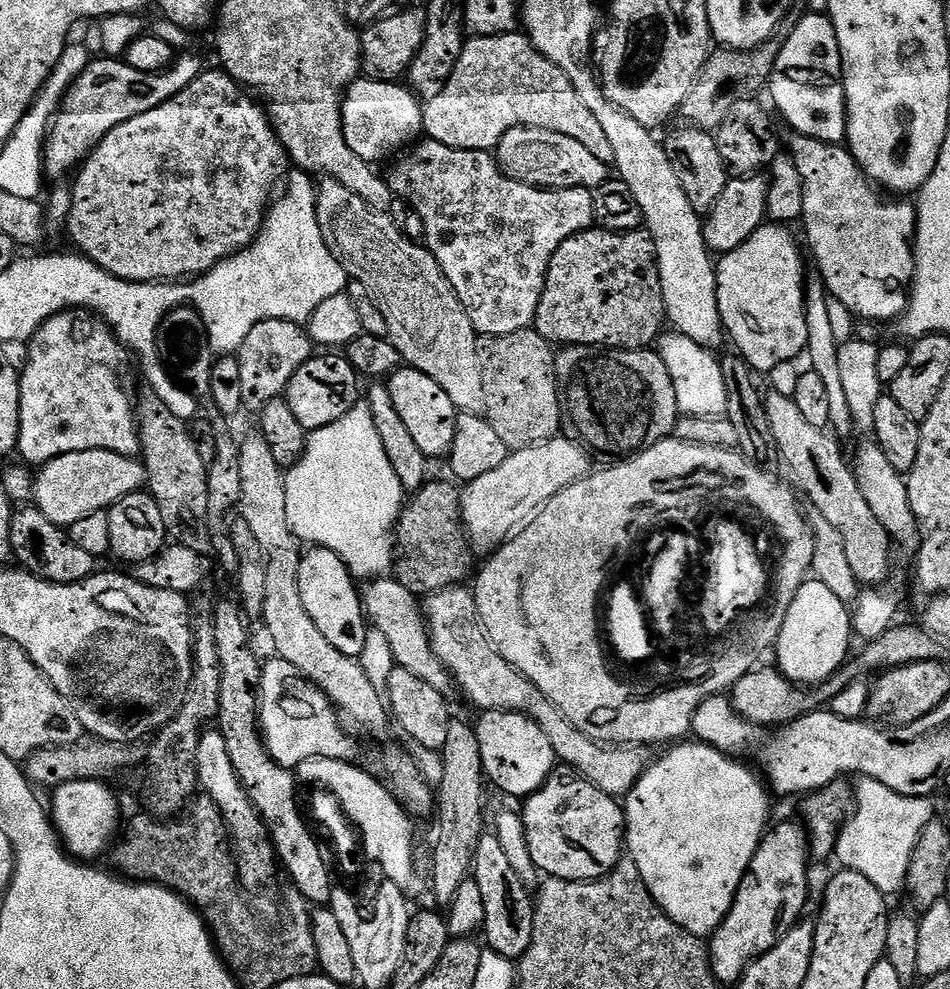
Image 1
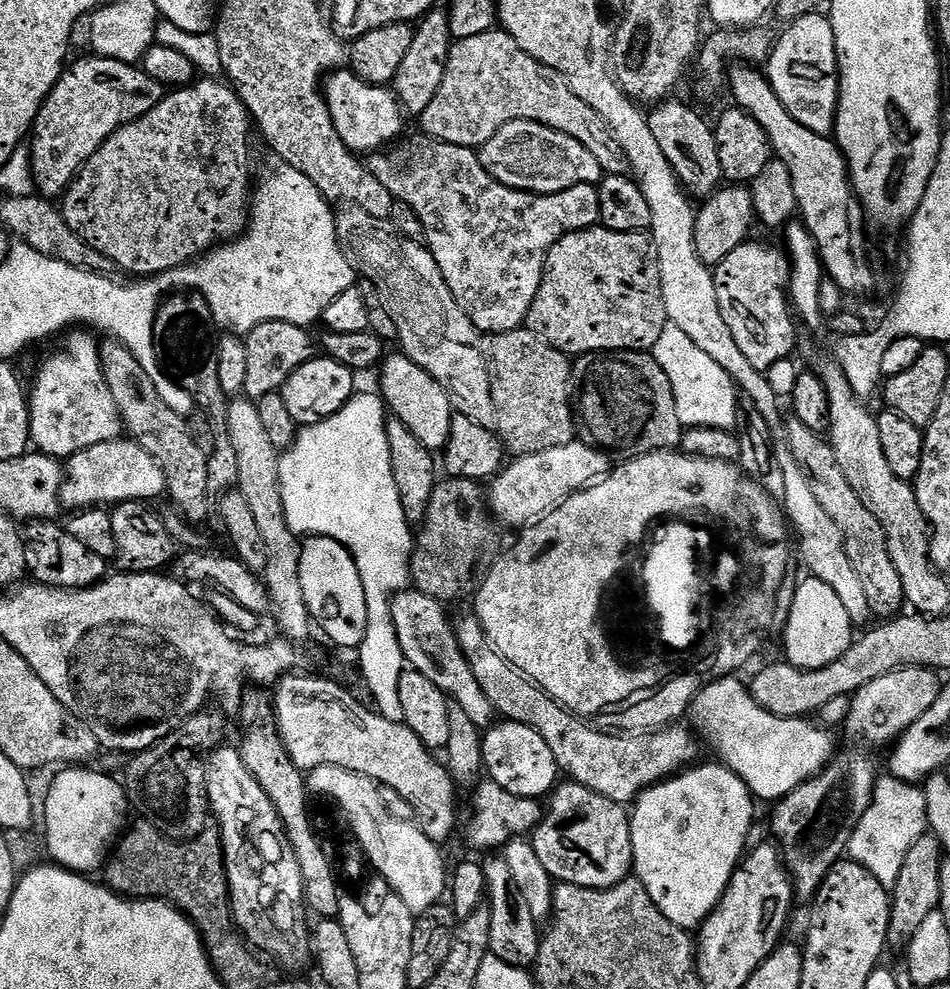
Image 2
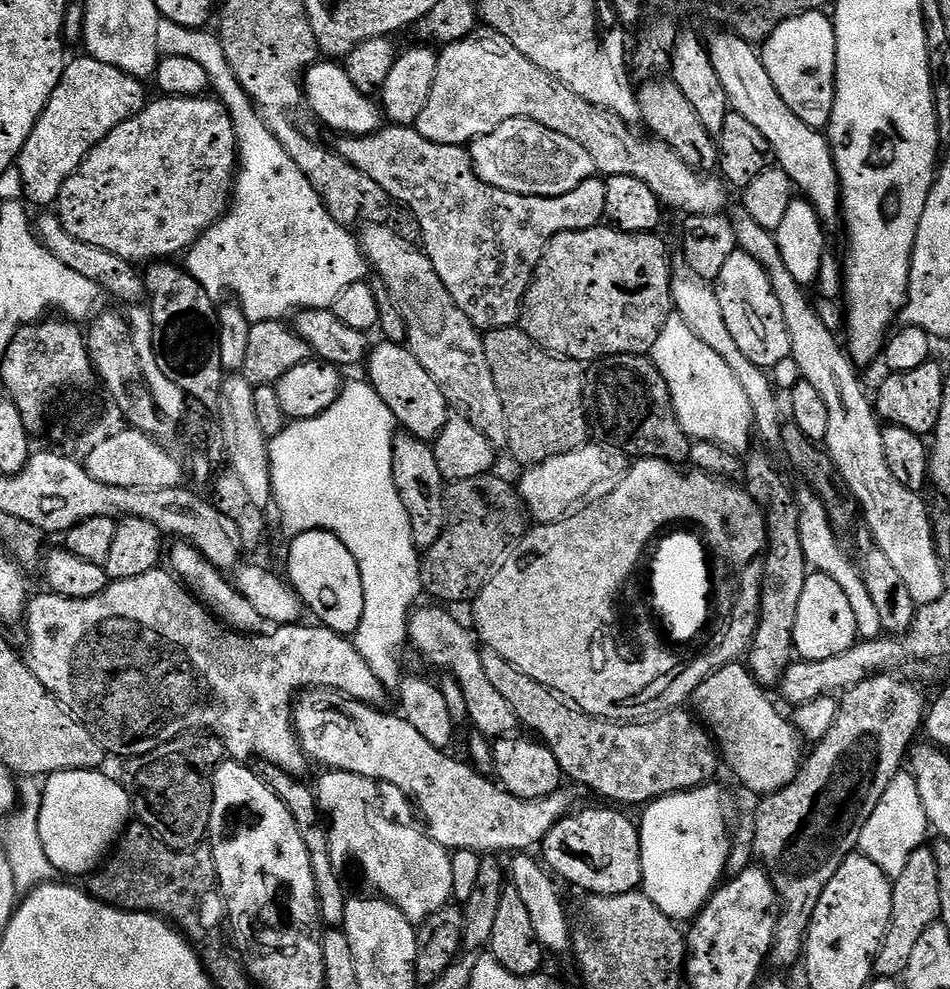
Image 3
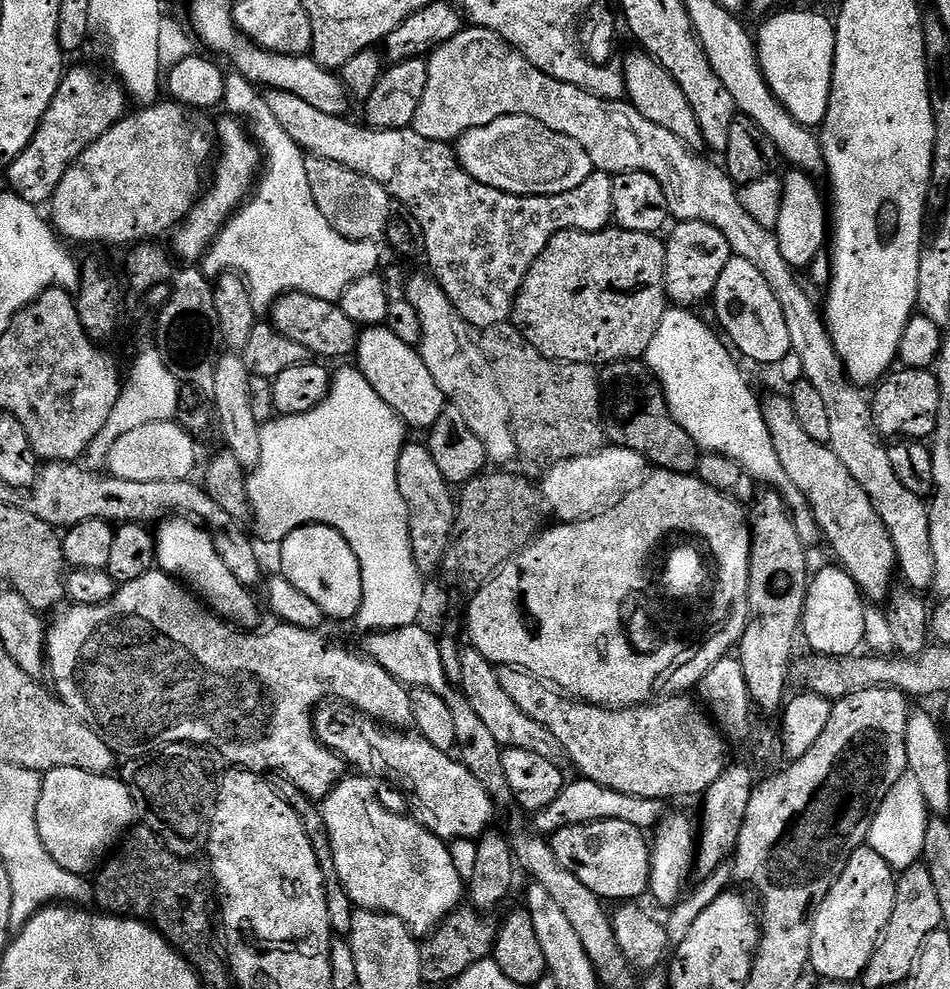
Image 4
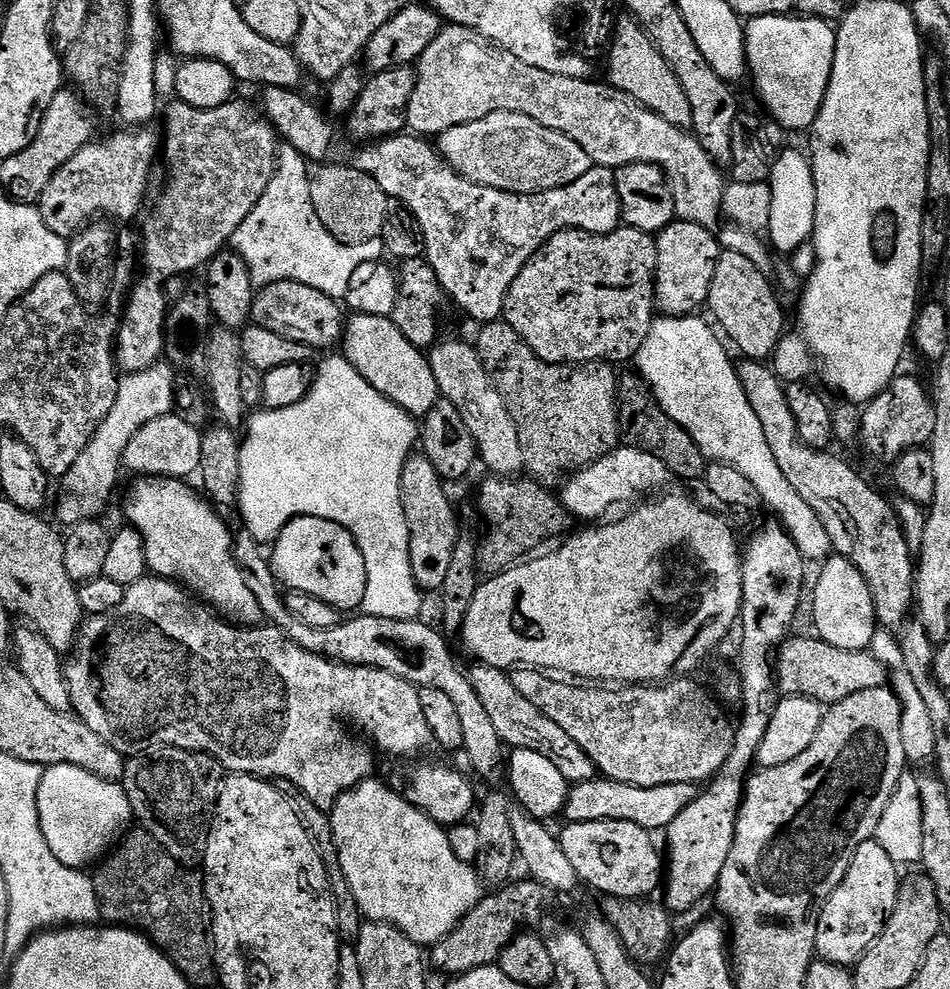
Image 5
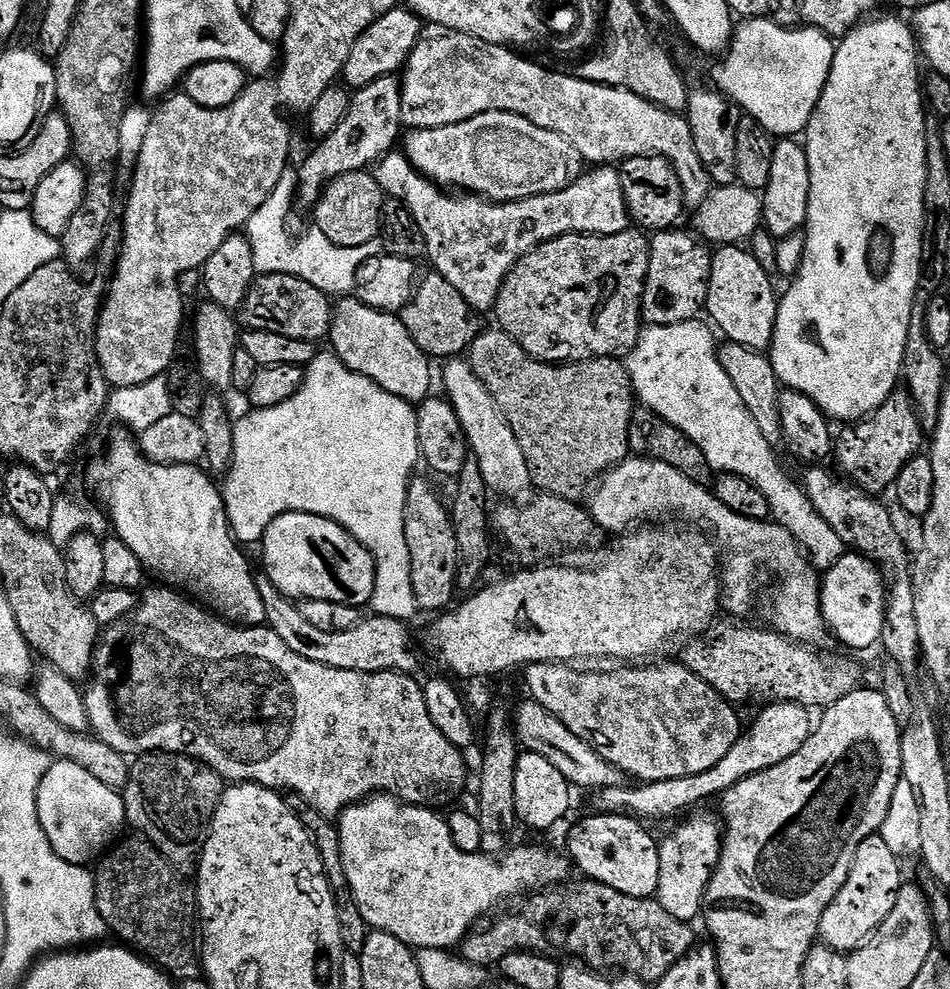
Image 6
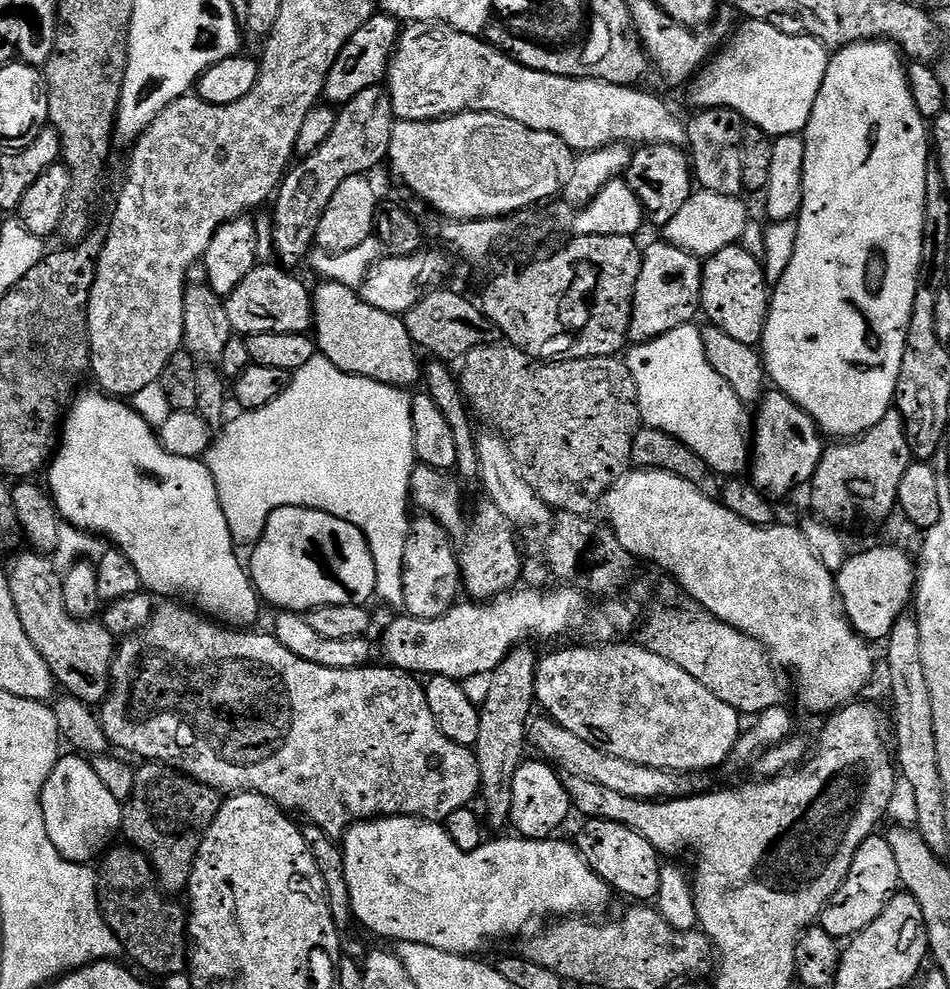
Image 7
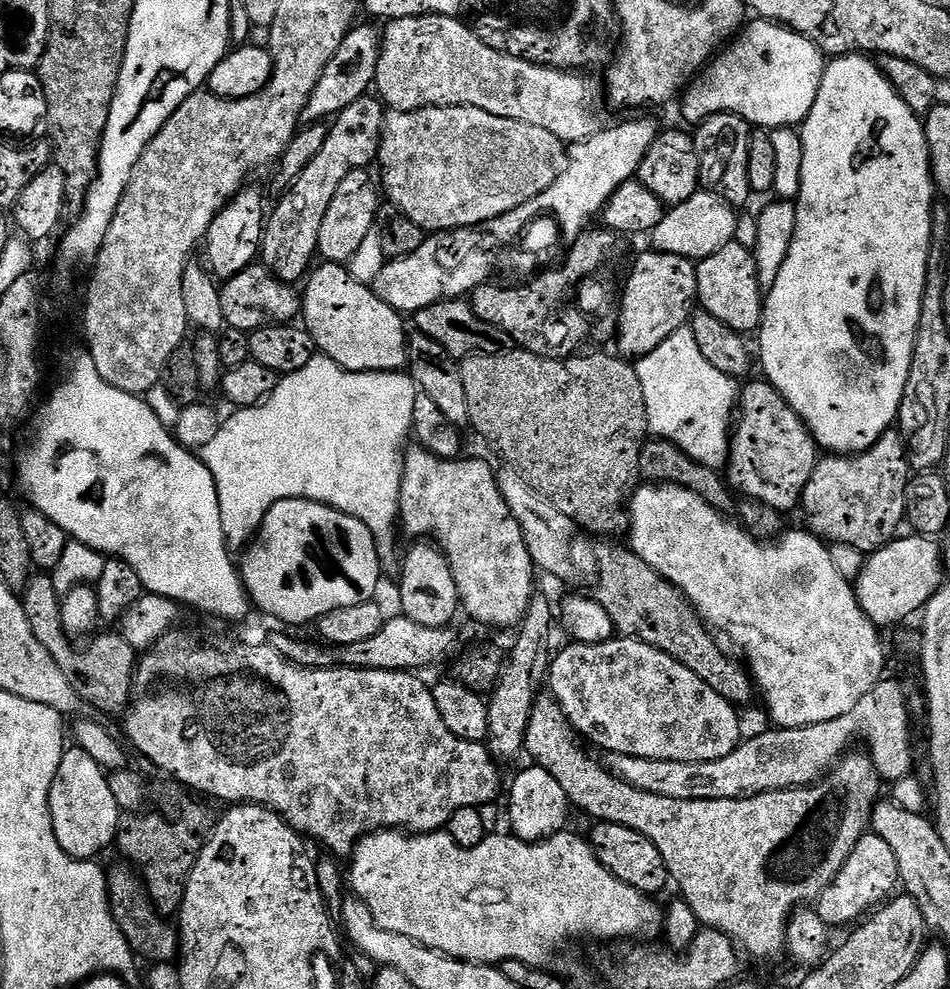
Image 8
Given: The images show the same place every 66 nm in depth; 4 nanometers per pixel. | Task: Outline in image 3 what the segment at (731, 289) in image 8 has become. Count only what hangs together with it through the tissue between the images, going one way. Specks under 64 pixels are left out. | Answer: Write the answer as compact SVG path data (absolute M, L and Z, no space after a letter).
M739 250L730 254L726 266L722 266L722 274L718 274L714 281L714 287L718 306L722 306L722 318L726 318L726 330L730 330L734 342L738 342L738 350L742 350L754 366L771 370L778 366L778 362L791 357L790 334L786 330L786 318L782 318L778 294L774 294L766 270L750 254Z

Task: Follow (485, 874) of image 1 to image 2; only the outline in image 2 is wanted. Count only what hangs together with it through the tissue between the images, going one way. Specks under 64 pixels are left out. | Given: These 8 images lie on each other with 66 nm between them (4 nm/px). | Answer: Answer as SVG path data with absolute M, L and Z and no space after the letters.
M492 854L489 860L483 861L484 877L488 883L486 889L486 904L490 908L490 946L489 953L502 962L506 962L515 968L531 969L538 958L540 949L541 929L530 914L530 905L524 901L523 895L518 891L518 885L510 871L510 866L506 866L503 855Z

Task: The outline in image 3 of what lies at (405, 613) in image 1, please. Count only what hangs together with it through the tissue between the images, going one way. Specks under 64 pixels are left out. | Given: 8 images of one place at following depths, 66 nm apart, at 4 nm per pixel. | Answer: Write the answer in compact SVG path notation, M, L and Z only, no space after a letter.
M444 606L436 608L417 607L408 618L408 638L411 647L416 647L434 667L441 673L453 675L462 686L469 710L470 724L479 735L489 738L503 738L513 735L518 728L514 710L510 710L510 702L498 694L490 678L486 678L486 670L482 666L481 645L471 631L468 632L447 612Z

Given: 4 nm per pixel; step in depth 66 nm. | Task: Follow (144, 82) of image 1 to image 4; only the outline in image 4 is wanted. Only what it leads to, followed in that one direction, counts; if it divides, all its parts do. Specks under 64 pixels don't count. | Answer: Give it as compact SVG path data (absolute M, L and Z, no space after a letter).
M69 67L65 71L62 82L58 86L58 94L54 94L54 102L50 102L30 146L26 146L26 150L22 150L22 154L18 154L18 158L14 158L14 162L6 169L7 187L15 196L37 206L47 205L52 195L58 190L58 182L62 182L70 165L91 144L98 142L98 138L102 138L106 130L110 130L118 121L124 119L126 115L124 107L130 104L129 97L119 83L109 80L103 80L98 73L91 72L88 68Z

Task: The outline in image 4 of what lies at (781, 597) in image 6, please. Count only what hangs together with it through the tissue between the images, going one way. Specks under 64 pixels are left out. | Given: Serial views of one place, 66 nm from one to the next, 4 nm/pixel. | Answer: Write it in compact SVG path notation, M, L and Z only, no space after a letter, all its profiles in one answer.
M605 446L588 456L563 460L553 468L547 469L543 473L544 481L538 484L538 491L546 508L548 503L549 510L557 516L555 518L557 521L573 524L595 516L605 507L606 502L611 501L621 491L620 484L635 485L645 472L646 461L642 454L625 448Z

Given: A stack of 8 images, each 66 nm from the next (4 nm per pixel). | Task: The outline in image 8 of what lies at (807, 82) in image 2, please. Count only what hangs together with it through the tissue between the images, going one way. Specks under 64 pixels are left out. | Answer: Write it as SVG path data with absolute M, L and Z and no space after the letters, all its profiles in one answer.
M771 20L753 21L687 85L679 101L686 123L698 126L708 116L733 112L757 129L775 130L799 126L810 114L826 67L824 53L791 28Z

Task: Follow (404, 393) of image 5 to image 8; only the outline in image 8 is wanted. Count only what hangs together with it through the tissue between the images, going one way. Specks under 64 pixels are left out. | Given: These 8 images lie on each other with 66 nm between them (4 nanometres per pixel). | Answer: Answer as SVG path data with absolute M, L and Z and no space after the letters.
M327 262L321 265L321 268L311 269L302 288L302 324L314 338L317 349L348 372L399 372L407 369L410 332L404 329L405 317L378 298L369 285L358 282L345 265Z

